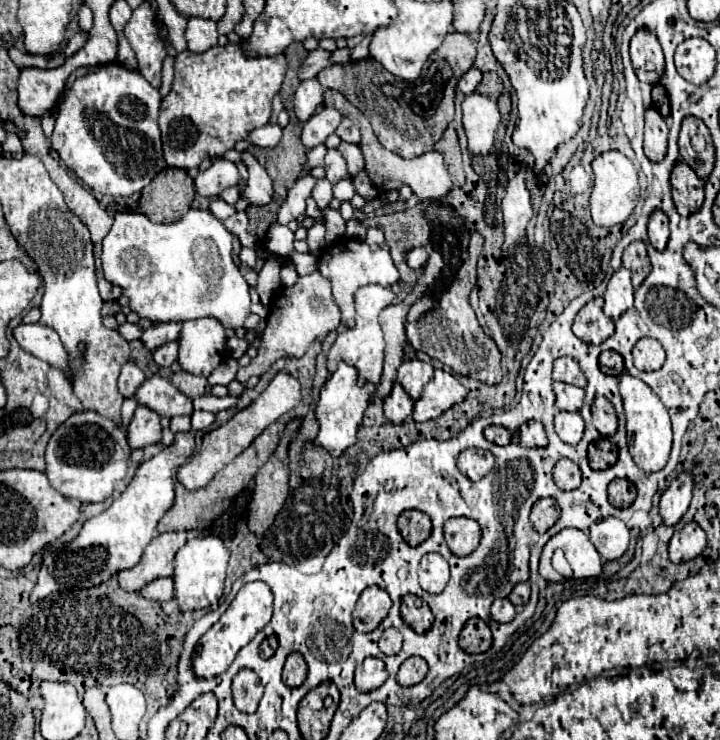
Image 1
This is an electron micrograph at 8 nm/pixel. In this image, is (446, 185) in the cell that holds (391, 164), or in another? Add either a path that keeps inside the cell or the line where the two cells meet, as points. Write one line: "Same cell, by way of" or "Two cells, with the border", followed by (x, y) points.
Same cell, by way of (419, 171)

